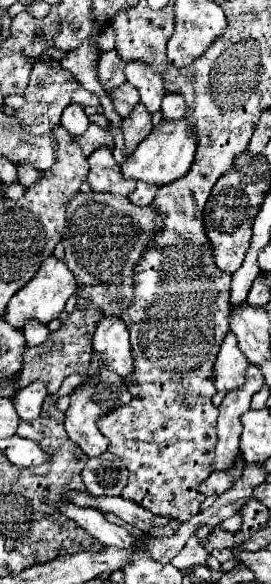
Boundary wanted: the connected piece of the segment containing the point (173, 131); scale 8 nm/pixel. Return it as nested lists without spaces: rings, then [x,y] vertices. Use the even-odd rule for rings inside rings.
[[[185,119],[179,121],[161,121],[139,145],[137,149],[121,163],[121,173],[127,179],[137,179],[145,183],[153,183],[157,187],[173,183],[187,175],[193,157],[195,157],[197,143],[189,133],[189,123]]]

